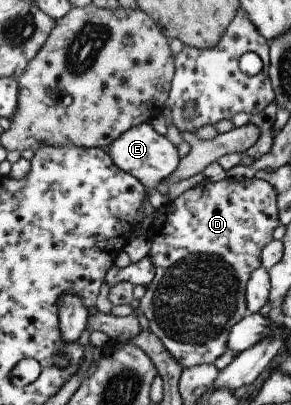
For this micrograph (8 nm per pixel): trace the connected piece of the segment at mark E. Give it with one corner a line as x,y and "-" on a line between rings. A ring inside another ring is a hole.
149,122
140,123
127,129
122,135
116,137
105,150
110,161
118,169
129,173
140,181
147,196
155,191
155,187
160,181
177,168
180,161
176,147
165,136
154,131

